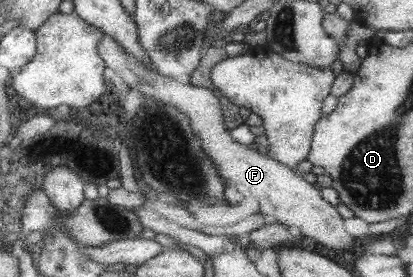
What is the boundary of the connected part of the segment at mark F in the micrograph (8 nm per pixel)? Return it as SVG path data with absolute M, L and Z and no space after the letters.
M105 35L99 49L106 66L114 70L129 88L136 89L145 96L154 97L163 104L172 105L189 118L195 135L213 160L226 186L236 187L243 197L256 197L260 213L265 218L269 217L288 225L298 230L299 234L310 237L312 241L331 250L350 251L354 238L343 229L343 219L337 214L335 207L323 201L320 191L287 164L273 159L269 154L261 155L259 151L235 141L231 130L225 125L222 103L212 89L193 86L191 83L179 83L171 77L159 75L142 64L138 57L125 51L113 37Z

